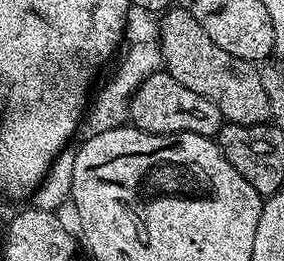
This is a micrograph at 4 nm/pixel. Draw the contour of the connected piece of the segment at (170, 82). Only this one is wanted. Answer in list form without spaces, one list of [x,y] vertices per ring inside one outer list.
[[[164,71],[151,75],[151,79],[143,79],[141,86],[135,90],[129,104],[129,121],[132,128],[142,129],[148,133],[194,133],[212,138],[216,138],[217,132],[221,130],[223,124],[219,107],[215,107],[215,103],[211,103],[211,99],[207,99],[203,95],[195,95],[195,91],[191,91],[191,87],[183,87],[183,83],[179,83],[179,79],[175,79]]]

